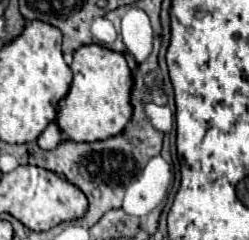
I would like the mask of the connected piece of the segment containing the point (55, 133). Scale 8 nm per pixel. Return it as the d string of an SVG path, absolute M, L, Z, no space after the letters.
M52 123L46 127L46 131L38 137L38 145L42 149L56 149L56 145L62 143L62 131L58 127L58 123Z

